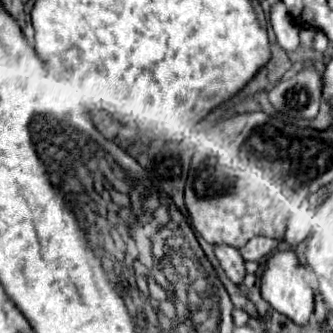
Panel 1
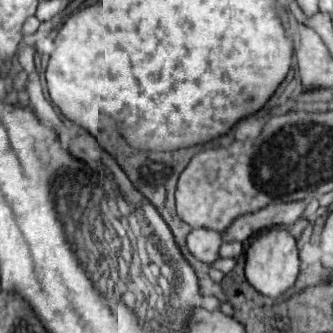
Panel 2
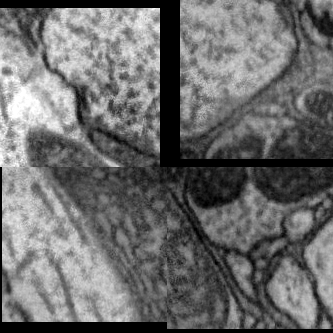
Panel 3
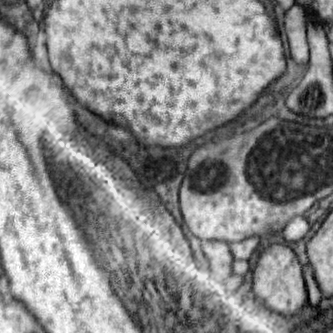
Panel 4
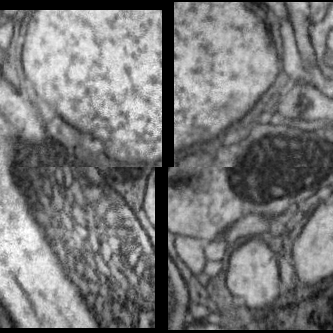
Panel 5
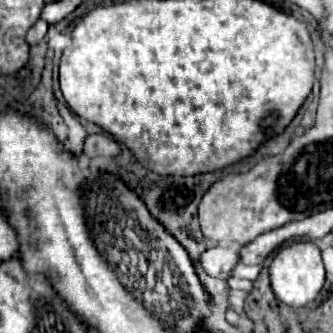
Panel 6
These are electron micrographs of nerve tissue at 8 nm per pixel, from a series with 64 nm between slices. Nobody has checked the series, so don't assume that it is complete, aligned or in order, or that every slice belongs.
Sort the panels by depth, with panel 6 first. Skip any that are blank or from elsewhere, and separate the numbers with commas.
6, 2, 5, 4, 1, 3

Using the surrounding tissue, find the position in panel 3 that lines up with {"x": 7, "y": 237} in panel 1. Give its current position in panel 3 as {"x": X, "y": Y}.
{"x": 12, "y": 231}

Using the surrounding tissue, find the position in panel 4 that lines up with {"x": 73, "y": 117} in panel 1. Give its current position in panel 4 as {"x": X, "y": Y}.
{"x": 65, "y": 120}

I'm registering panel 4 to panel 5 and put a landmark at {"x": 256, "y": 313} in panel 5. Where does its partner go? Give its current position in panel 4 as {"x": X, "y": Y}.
{"x": 278, "y": 313}

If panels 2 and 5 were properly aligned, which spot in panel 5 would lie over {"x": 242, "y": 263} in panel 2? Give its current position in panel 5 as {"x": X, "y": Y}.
{"x": 221, "y": 268}

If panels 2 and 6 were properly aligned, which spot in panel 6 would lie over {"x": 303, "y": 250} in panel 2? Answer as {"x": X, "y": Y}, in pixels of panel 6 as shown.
{"x": 329, "y": 266}

